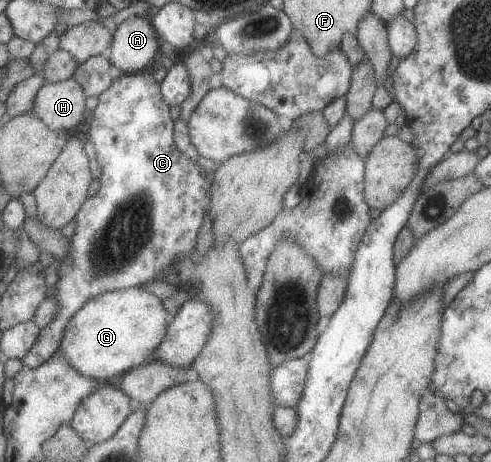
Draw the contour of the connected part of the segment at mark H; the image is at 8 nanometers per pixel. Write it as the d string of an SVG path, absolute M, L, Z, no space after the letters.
M76 77L62 80L58 83L48 82L41 88L41 92L39 92L39 96L37 96L34 114L41 116L43 120L56 131L75 132L76 127L85 120L86 115L89 113L87 98L86 88L83 88L83 85Z

